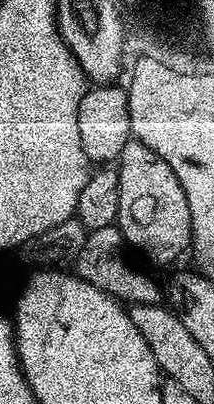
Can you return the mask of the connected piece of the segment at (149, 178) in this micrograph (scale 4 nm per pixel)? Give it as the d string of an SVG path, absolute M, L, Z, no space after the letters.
M130 140L117 159L117 169L121 180L121 204L117 225L128 247L140 250L151 262L167 266L183 254L183 249L192 245L189 200L173 176L173 168L157 156L145 144Z

